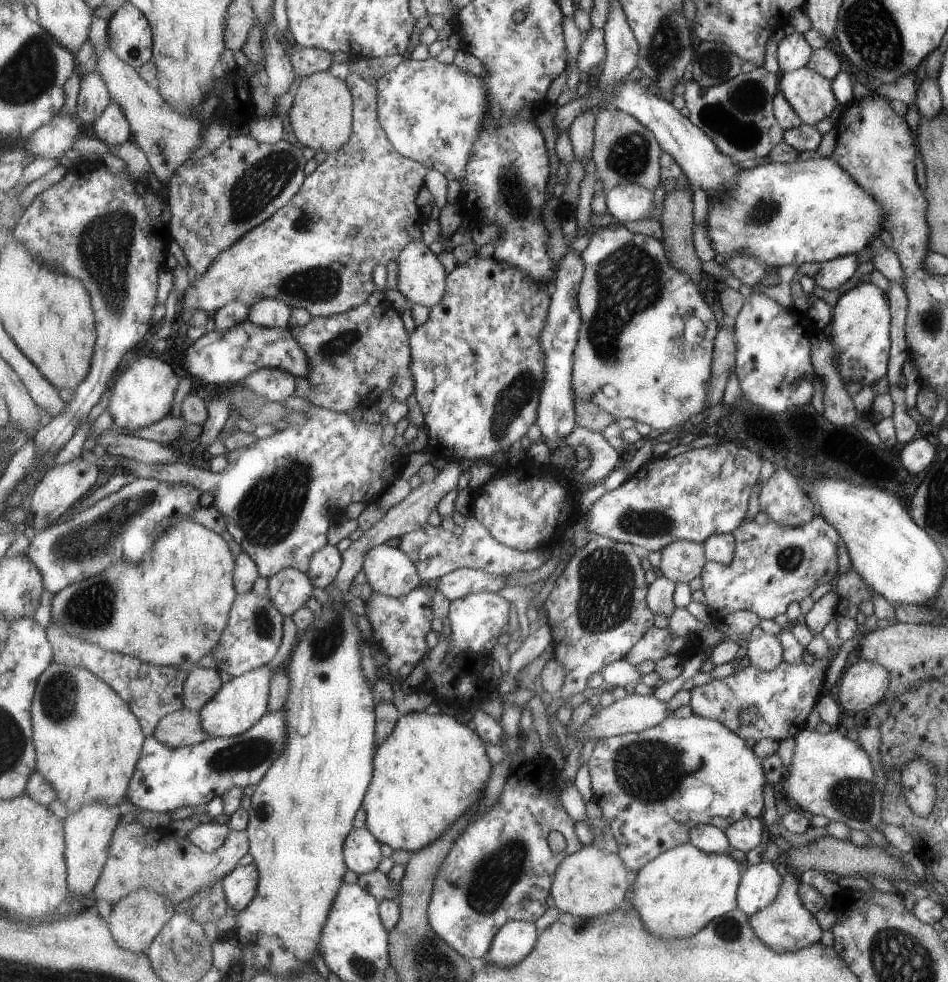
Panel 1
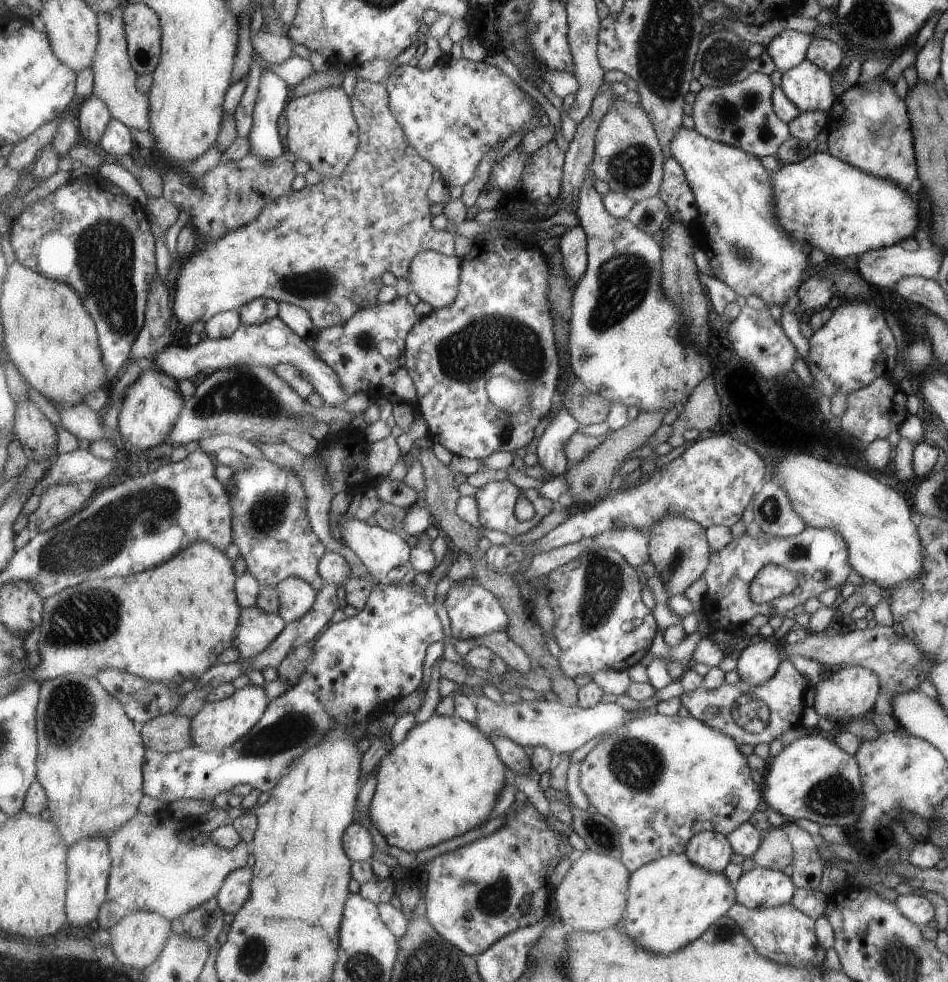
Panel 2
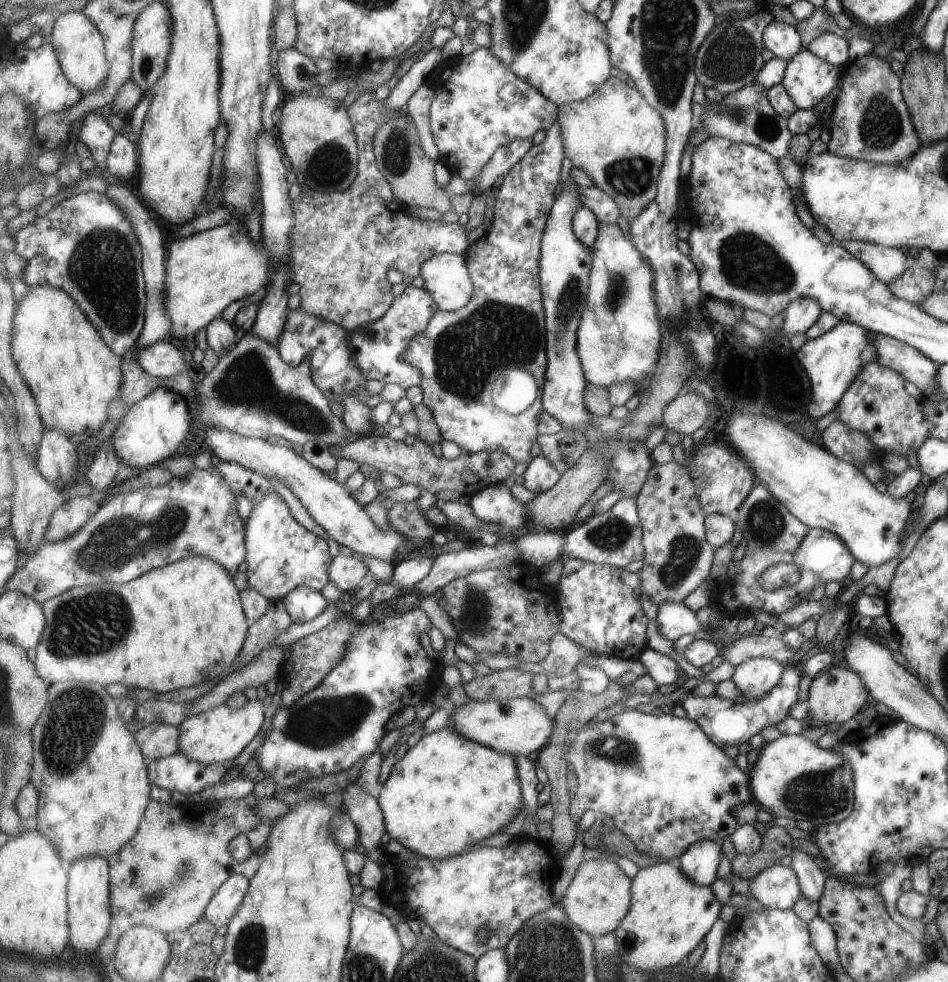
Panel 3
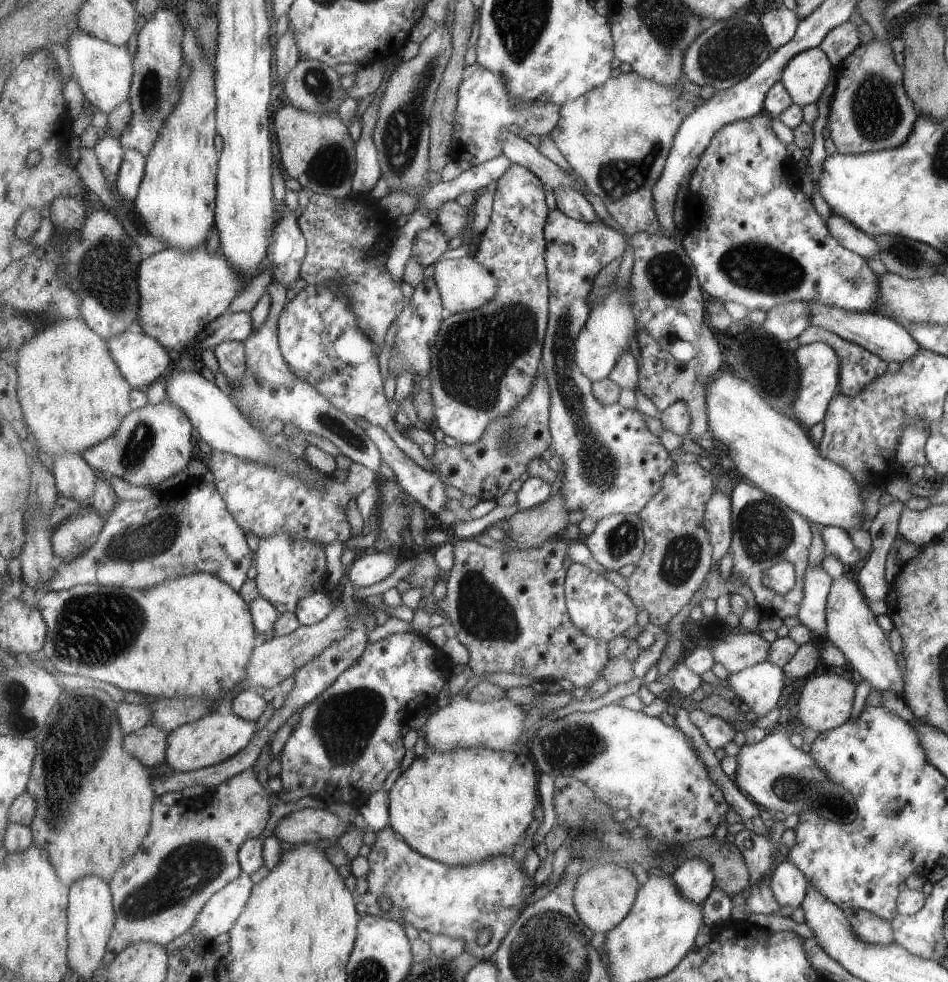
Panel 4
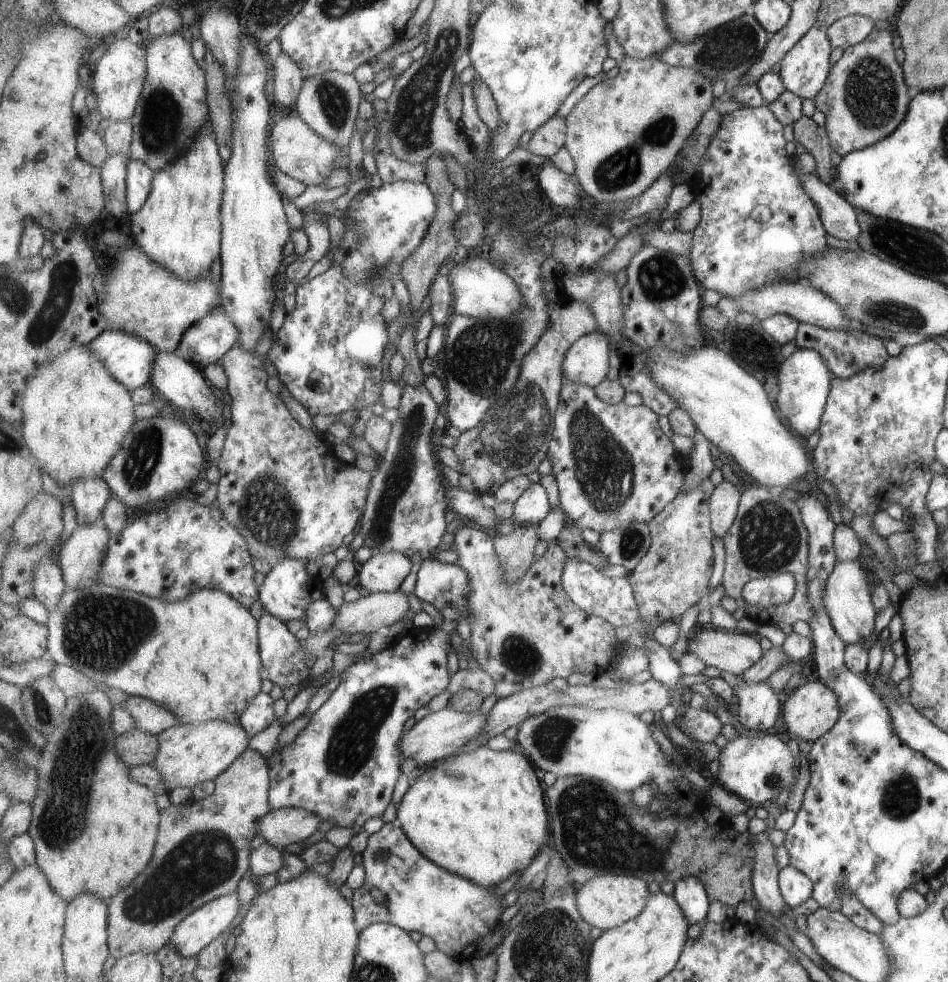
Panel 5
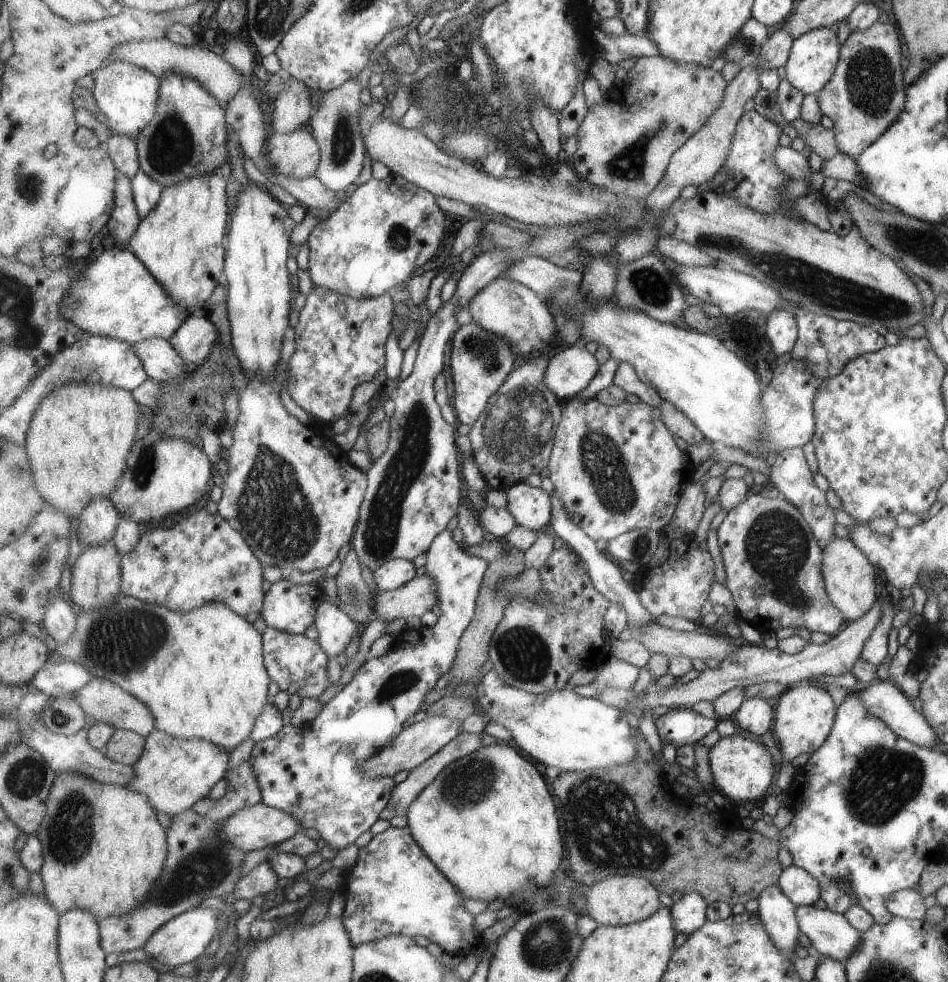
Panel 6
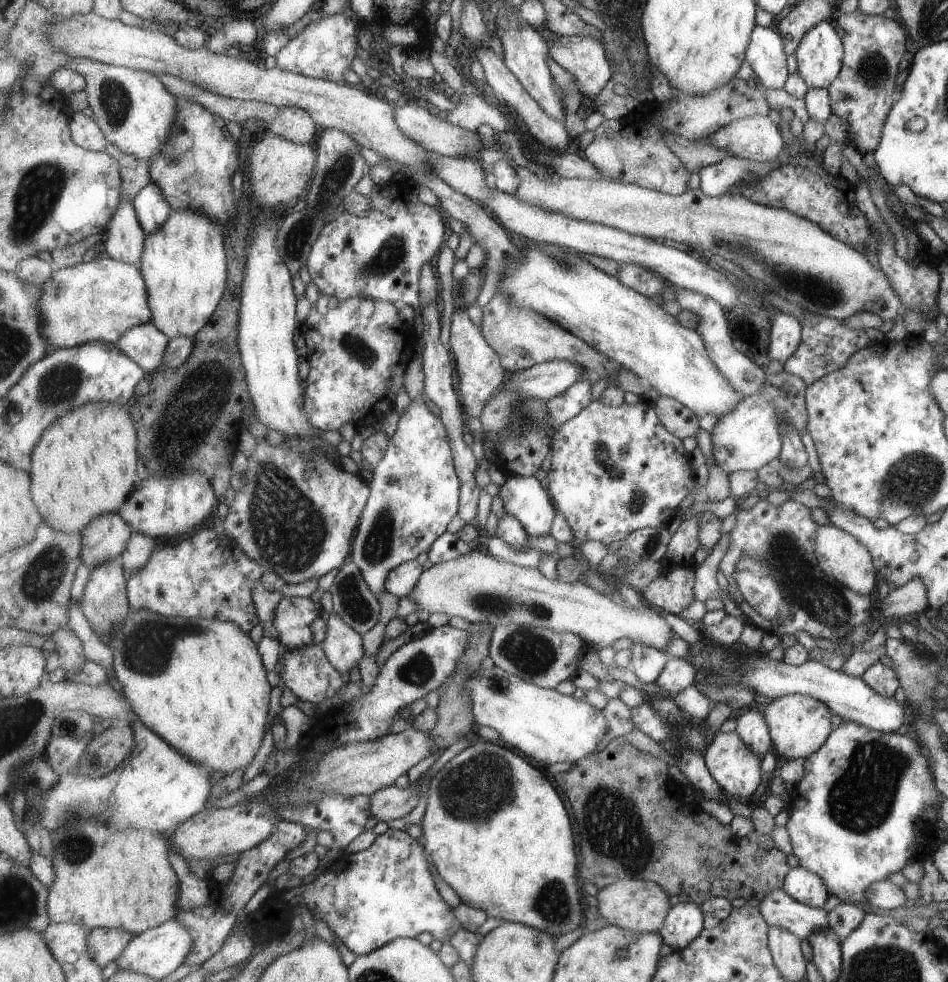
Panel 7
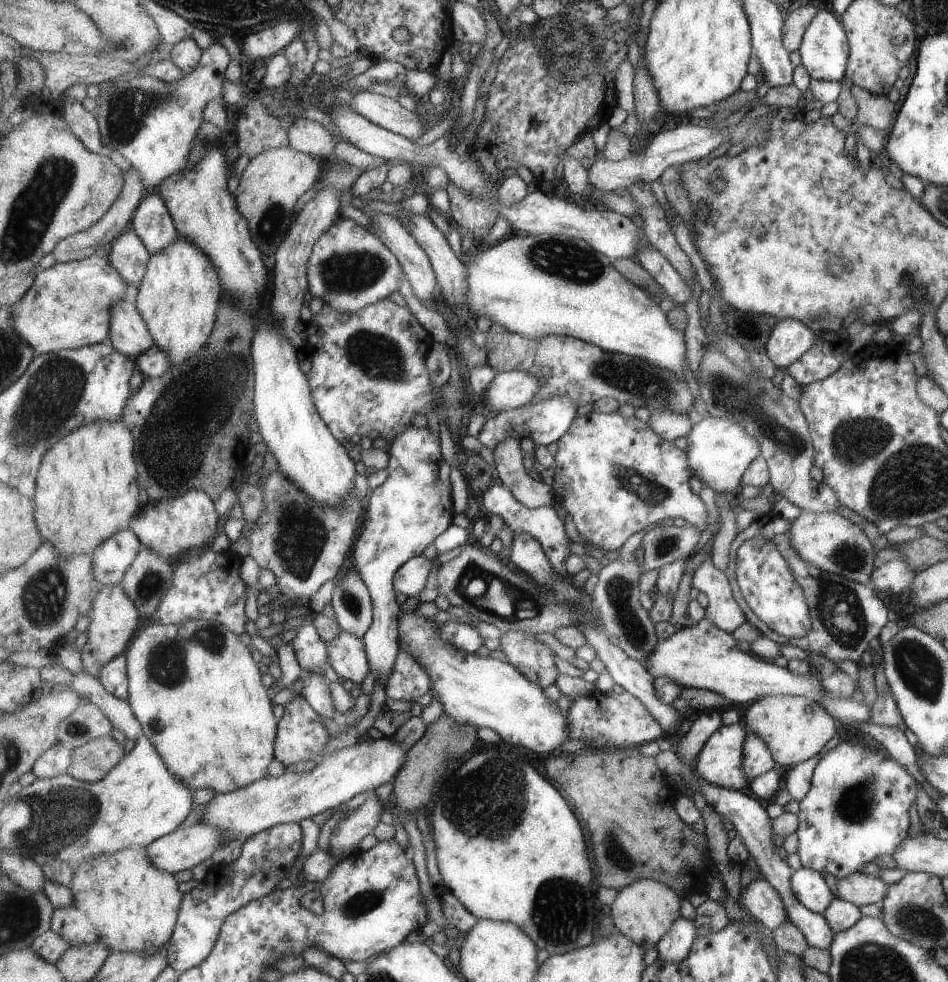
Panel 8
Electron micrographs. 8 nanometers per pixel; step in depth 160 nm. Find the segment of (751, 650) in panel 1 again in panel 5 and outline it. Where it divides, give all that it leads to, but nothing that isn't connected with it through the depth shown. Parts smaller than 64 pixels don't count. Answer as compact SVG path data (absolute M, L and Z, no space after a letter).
M725 670L720 672L719 677L732 687L732 694L738 698L736 718L742 726L757 732L771 728L782 710L777 693L765 681L749 684L740 676Z

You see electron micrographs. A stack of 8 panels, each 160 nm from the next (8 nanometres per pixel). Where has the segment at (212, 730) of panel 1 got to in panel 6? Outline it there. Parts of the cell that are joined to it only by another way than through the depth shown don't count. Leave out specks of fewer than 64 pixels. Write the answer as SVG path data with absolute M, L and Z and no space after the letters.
M157 728L146 739L142 757L133 766L135 778L127 787L147 795L157 812L175 818L191 810L195 802L209 797L213 786L226 778L229 753L208 740L179 738Z

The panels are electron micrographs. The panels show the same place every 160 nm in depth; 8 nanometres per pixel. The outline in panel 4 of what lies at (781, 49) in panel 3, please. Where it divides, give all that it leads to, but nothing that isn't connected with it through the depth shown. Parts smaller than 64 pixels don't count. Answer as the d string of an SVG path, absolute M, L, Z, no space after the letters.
M784 6L763 10L759 20L767 42L777 49L791 40L799 21L794 10Z

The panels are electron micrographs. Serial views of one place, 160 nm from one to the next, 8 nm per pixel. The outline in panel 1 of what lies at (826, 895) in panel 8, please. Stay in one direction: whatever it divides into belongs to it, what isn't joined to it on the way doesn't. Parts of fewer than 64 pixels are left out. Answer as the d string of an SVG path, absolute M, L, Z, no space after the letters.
M760 862L750 866L742 874L738 888L738 907L749 916L754 915L759 909L765 908L768 904L774 902L780 888L782 888L782 884L782 877L777 873L773 862Z

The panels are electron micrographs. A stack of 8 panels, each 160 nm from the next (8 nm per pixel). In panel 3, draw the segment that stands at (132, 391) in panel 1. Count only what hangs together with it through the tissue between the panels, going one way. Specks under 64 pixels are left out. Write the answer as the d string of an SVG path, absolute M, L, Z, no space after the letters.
M164 386L157 388L149 396L145 396L144 400L127 410L117 432L113 434L115 452L122 465L149 470L162 460L173 458L179 451L182 451L181 447L191 438L191 422L193 422L193 417L190 402L181 394L168 390Z

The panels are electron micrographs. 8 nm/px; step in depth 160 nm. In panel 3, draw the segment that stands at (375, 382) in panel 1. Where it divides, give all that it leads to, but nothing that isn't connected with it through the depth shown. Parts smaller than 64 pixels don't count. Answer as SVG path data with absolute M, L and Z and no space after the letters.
M407 287L404 292L395 298L393 306L389 308L386 316L383 316L373 324L359 326L357 330L351 330L348 341L353 352L353 362L362 370L365 380L376 380L383 384L397 384L404 390L412 386L420 386L423 382L423 374L419 368L409 364L405 360L407 348L411 340L419 332L423 332L429 325L429 320L440 311L439 306L433 300L433 294L429 290Z

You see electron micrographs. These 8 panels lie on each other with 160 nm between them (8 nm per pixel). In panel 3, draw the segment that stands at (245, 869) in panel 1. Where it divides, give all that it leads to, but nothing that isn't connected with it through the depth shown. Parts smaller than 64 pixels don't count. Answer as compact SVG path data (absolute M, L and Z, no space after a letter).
M235 874L227 880L227 883L213 896L204 915L212 930L219 926L228 926L229 922L234 920L249 892L250 880L247 876Z

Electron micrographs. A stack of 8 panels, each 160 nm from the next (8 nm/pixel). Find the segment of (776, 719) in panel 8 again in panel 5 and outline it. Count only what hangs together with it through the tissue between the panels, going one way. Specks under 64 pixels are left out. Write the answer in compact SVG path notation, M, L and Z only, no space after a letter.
M808 678L796 687L782 705L783 722L789 738L813 742L825 735L838 720L841 709L838 707L838 697L827 688L821 680Z

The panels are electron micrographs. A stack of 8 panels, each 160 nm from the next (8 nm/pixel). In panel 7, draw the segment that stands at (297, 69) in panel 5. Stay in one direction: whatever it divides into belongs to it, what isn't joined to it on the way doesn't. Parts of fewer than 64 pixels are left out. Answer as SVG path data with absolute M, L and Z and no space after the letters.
M287 107L282 110L278 119L269 126L271 134L304 145L316 144L319 138L318 122L301 107Z

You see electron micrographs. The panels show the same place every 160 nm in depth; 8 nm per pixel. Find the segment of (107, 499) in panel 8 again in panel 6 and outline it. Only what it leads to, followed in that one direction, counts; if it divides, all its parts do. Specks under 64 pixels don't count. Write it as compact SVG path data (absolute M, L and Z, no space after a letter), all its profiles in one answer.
M72 381L44 397L32 420L25 447L32 464L34 481L45 504L60 510L70 519L79 520L91 503L109 499L118 490L123 478L127 459L135 444L137 422L139 403L131 391L122 388Z

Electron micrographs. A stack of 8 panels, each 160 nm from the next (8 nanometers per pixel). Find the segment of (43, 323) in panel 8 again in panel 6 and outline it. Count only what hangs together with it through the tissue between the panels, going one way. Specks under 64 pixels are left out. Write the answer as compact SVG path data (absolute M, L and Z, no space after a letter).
M112 245L85 266L82 275L71 285L62 300L62 315L89 335L101 335L130 343L153 337L170 339L176 330L191 316L175 304L167 289L149 272L146 264L127 247Z

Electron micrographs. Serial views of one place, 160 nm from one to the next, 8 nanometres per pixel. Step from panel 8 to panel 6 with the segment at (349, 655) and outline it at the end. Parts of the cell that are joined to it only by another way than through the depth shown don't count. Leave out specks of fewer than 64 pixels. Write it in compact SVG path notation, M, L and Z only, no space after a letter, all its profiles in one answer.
M324 601L318 608L315 626L320 632L318 641L321 646L330 657L336 658L347 650L349 642L362 631L361 626L343 610Z

